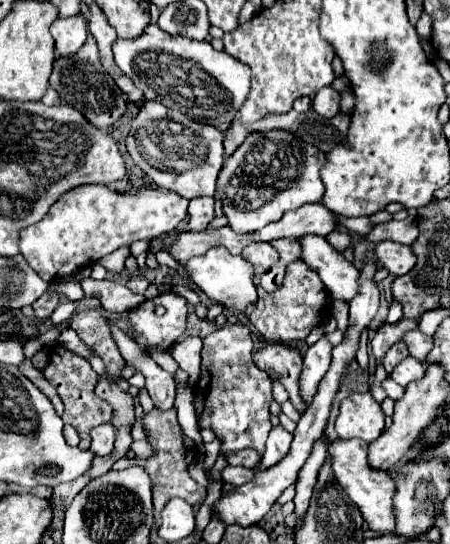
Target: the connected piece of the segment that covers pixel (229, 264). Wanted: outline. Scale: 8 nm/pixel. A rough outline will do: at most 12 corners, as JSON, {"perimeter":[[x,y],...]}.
{"perimeter":[[226,249],[182,263],[218,305],[258,301],[254,265]]}

